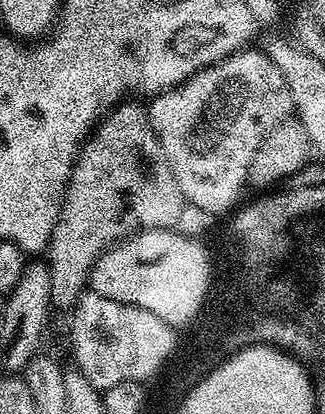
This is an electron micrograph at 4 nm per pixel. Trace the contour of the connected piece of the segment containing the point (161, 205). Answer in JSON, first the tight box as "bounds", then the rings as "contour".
{"bounds":[46,103,186,311],"contour":[[[121,103],[111,110],[97,124],[96,128],[88,135],[88,140],[80,146],[80,154],[76,156],[76,162],[72,168],[72,174],[68,180],[68,186],[64,192],[64,199],[60,203],[60,214],[58,215],[58,223],[54,223],[54,227],[48,234],[48,247],[46,250],[46,262],[50,271],[50,291],[52,292],[52,303],[57,310],[64,309],[64,311],[71,310],[72,306],[76,304],[76,300],[80,298],[81,293],[85,292],[88,276],[92,270],[92,265],[100,258],[101,253],[105,249],[121,242],[126,237],[131,237],[133,233],[142,229],[170,229],[176,226],[178,219],[186,202],[178,183],[174,179],[174,175],[168,166],[166,155],[162,151],[162,147],[158,143],[158,139],[152,130],[152,124],[148,122],[146,116],[146,109],[143,104],[141,105],[127,105],[128,103]]]}

